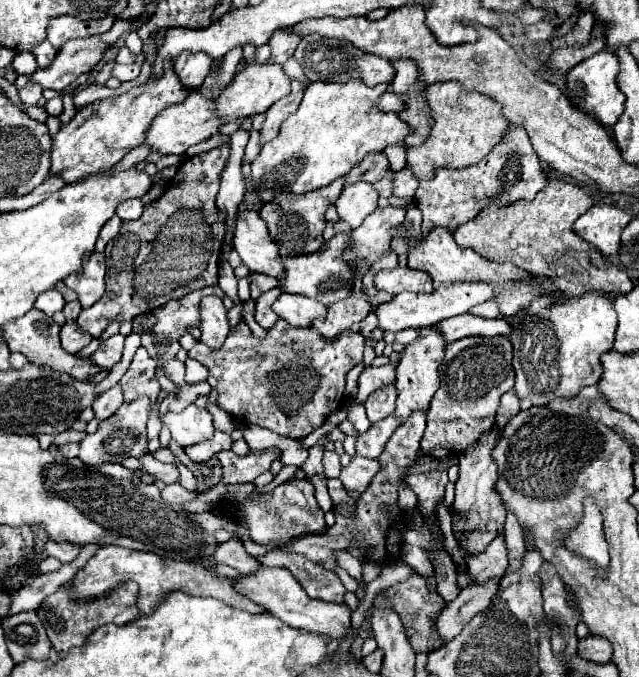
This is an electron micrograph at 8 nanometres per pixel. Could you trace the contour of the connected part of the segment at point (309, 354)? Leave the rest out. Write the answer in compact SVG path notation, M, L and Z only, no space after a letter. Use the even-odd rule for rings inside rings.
M242 320L238 328L230 332L220 350L210 350L208 346L198 342L188 352L188 356L206 366L210 376L216 380L218 404L228 414L232 414L238 420L244 418L246 424L258 424L262 428L268 428L280 436L302 440L310 432L320 428L326 422L326 418L342 406L346 374L358 362L362 362L362 346L362 334L346 330L336 340L324 340L320 338L320 334L314 332L314 328L292 328L290 324L284 324L284 320L278 320L276 326L268 330L266 338L260 340L250 332L248 324Z

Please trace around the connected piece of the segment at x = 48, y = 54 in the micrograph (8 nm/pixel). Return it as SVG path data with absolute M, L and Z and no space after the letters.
M44 40L36 48L32 48L32 54L36 58L38 68L48 68L52 64L52 60L56 58L56 50L52 48L52 44L48 44L48 40Z

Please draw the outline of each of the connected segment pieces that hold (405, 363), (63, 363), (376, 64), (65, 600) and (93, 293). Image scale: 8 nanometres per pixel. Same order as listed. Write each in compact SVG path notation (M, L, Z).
M420 328L420 336L408 344L402 352L400 364L398 364L398 376L396 376L396 390L398 390L398 400L396 400L396 410L394 416L398 418L398 422L406 422L406 418L416 412L416 410L428 410L430 400L436 392L436 388L440 386L440 378L438 378L438 366L444 358L444 340L442 334L436 332L434 328Z
M32 308L22 318L16 318L10 324L6 324L2 336L6 338L10 352L24 354L28 358L28 362L38 364L38 366L48 366L54 372L62 372L62 374L72 376L74 380L84 380L86 382L88 378L92 378L94 374L98 374L100 368L96 364L92 364L90 358L80 358L78 354L68 354L60 346L60 330L62 330L62 326L54 318L50 318L44 312Z
M318 34L304 36L294 52L294 58L302 66L306 78L310 82L348 82L350 78L362 78L368 86L376 86L380 82L392 82L394 78L394 68L386 60L380 60L372 54L360 52L352 44L344 40L332 40L332 38L322 38Z
M136 582L130 584L122 584L120 588L112 590L108 596L98 598L98 600L90 600L90 602L72 602L70 600L70 586L62 586L60 590L56 590L52 596L48 596L40 608L36 610L42 626L48 632L48 638L52 642L52 646L56 648L56 652L60 656L66 656L68 650L72 646L80 646L86 642L86 638L98 630L102 624L128 624L136 618L140 618L140 610L136 606L136 598L138 598L138 588Z
M92 252L84 258L82 270L64 278L64 284L78 292L78 300L82 308L90 308L104 294L104 276L106 276L106 260L104 254Z

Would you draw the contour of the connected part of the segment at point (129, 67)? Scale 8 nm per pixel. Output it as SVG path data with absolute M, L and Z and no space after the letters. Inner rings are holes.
M136 62L134 64L114 64L112 68L112 76L118 78L120 82L134 80L138 74L140 74L140 66Z

